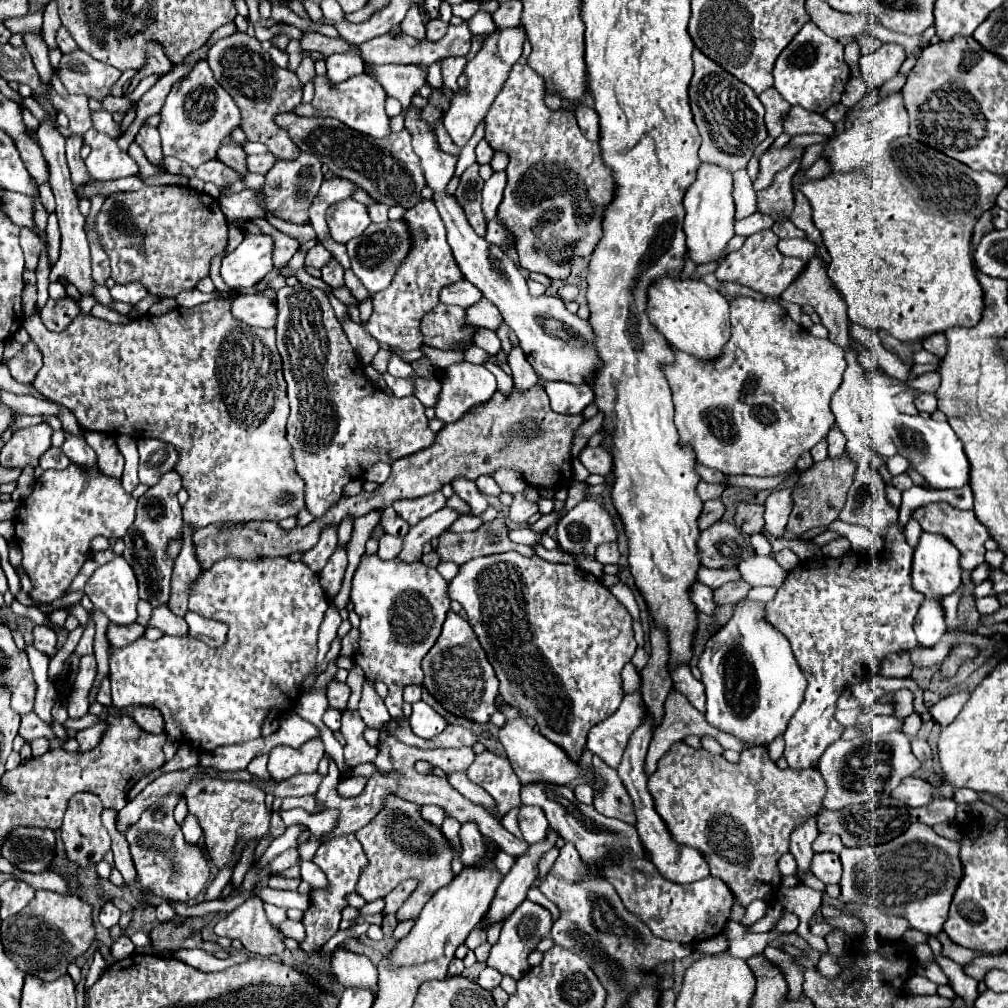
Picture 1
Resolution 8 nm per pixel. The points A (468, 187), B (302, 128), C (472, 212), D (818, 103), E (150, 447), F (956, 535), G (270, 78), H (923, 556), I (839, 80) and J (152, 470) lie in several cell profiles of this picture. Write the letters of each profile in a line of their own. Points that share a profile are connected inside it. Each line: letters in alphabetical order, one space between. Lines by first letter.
A C
B
D I
E J
F
G
H

